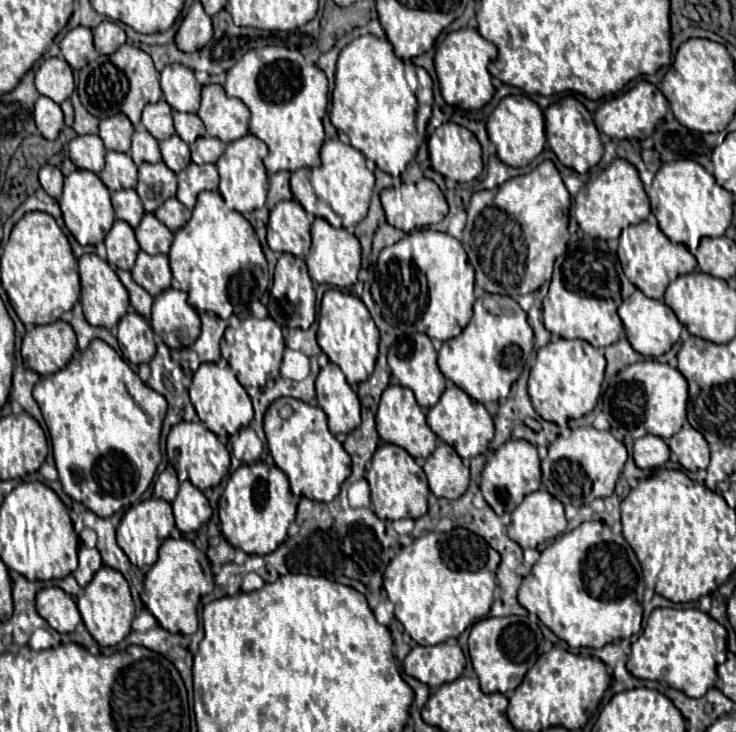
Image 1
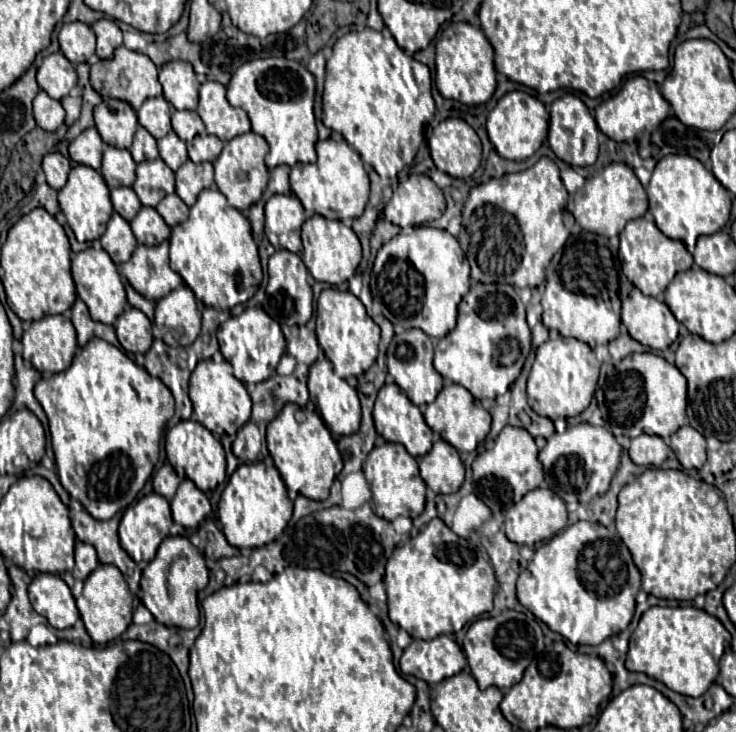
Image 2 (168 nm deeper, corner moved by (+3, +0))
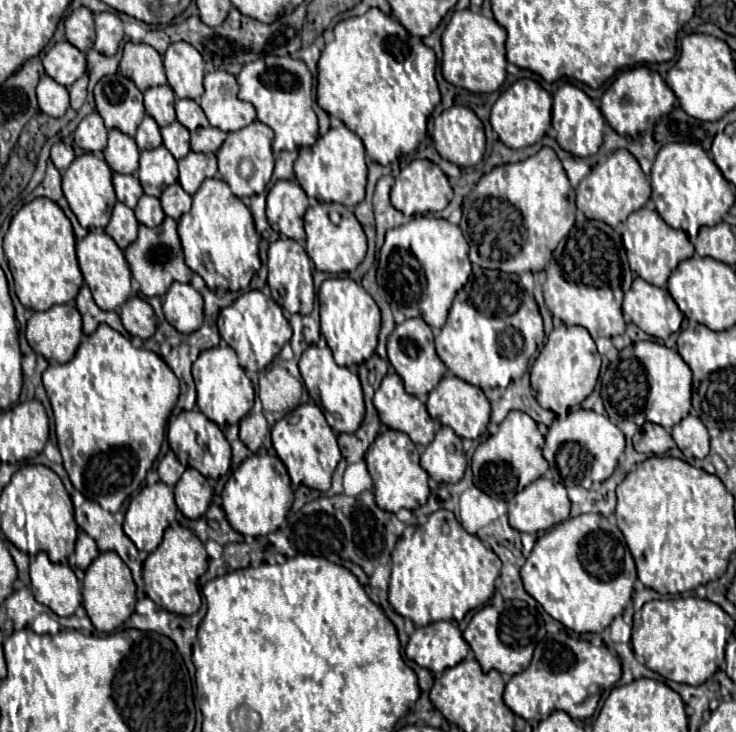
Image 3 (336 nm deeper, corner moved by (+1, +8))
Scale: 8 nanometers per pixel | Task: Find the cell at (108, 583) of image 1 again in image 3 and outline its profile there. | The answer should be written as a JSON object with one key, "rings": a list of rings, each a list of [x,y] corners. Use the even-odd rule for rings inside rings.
{"rings":[[[101,552],[91,562],[91,568],[85,570],[83,608],[99,632],[117,630],[135,612],[135,582],[131,570],[119,556],[115,556],[115,552]]]}

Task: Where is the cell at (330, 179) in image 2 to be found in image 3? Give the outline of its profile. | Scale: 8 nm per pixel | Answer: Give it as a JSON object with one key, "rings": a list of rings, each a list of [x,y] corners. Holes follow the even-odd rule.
{"rings":[[[347,126],[331,128],[313,146],[299,150],[299,158],[295,160],[295,176],[309,198],[317,198],[319,202],[339,202],[345,206],[355,206],[365,198],[365,146],[361,138]]]}

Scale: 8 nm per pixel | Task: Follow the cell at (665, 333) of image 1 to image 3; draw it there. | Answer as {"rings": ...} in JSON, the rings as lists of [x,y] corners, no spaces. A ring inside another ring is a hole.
{"rings":[[[643,278],[633,280],[631,290],[625,294],[623,312],[643,332],[661,340],[677,332],[683,320],[683,314],[671,294],[665,288],[647,284]]]}

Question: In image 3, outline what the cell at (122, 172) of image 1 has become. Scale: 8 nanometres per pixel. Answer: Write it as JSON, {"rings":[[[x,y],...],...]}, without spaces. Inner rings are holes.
{"rings":[[[117,128],[109,130],[109,142],[103,150],[103,158],[113,172],[133,174],[139,168],[139,148],[135,140]]]}

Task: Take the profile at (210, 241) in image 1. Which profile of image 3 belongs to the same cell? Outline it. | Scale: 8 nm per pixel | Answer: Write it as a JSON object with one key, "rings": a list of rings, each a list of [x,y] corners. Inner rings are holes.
{"rings":[[[205,178],[193,194],[193,206],[179,220],[179,236],[185,250],[187,266],[197,272],[205,284],[215,290],[245,290],[253,274],[262,266],[259,236],[255,232],[251,210],[219,178]]]}

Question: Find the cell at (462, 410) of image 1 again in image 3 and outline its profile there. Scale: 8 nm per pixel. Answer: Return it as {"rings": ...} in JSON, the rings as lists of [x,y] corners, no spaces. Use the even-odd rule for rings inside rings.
{"rings":[[[453,374],[443,376],[443,380],[429,392],[427,410],[429,410],[431,418],[439,420],[443,426],[451,426],[453,432],[457,436],[461,436],[461,438],[477,438],[477,436],[481,436],[487,430],[489,414],[491,414],[491,406],[489,406],[489,400],[485,398],[483,390],[463,382],[461,378],[453,376]]]}

